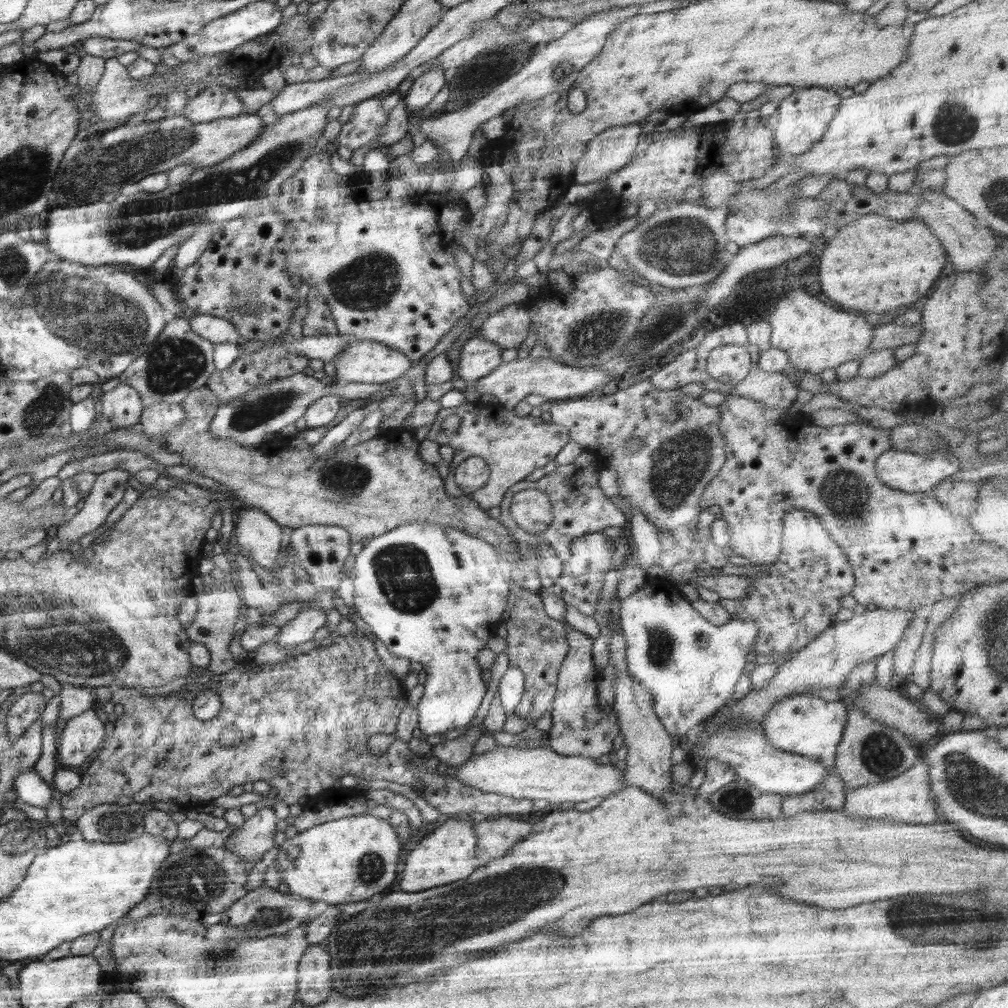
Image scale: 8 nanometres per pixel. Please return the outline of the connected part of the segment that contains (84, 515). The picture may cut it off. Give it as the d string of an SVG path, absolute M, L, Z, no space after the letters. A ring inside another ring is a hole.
M119 469L96 475L95 484L90 489L83 508L57 530L57 537L62 542L60 551L70 553L67 550L70 542L79 543L80 538L112 516L112 511L123 499L126 490L134 488L129 485L132 475L134 474Z

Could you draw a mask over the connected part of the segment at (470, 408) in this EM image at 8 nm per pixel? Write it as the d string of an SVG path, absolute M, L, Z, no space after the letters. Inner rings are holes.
M467 402L457 408L444 408L438 412L436 420L431 424L426 439L441 446L454 448L454 456L450 462L450 474L446 480L446 490L451 497L459 495L455 484L456 468L471 456L481 456L491 469L489 482L482 488L468 494L485 511L498 506L505 497L506 491L514 484L525 480L534 470L543 468L547 462L554 460L562 447L569 441L569 430L566 426L544 422L541 418L518 418L504 408L490 407L489 410L479 410L473 403ZM450 416L460 417L460 427L451 434L442 433L442 422Z

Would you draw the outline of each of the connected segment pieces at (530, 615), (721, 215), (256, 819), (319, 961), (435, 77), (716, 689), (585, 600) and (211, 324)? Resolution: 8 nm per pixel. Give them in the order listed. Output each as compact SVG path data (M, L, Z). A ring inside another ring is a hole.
M510 581L505 611L508 613L508 618L505 620L508 632L505 653L508 655L509 664L518 667L523 672L525 680L524 694L516 706L515 713L534 726L536 720L544 712L550 710L550 704L555 699L560 667L569 649L568 626L559 619L559 616L548 617L544 613L538 593L524 589L514 581ZM548 627L551 628L551 637L549 639L542 638L541 630Z
M698 202L660 206L635 229L626 232L615 244L615 251L644 278L667 288L706 285L729 265L733 255L726 251L725 222L730 204L706 208Z
M272 807L259 808L252 818L244 820L240 829L232 830L223 847L241 861L255 866L266 852L276 846L274 834L277 832L278 822Z
M312 945L302 955L298 965L297 1000L304 1006L313 1007L324 1002L328 992L333 991L330 967L330 954L321 946Z
M430 67L414 80L412 87L403 95L409 114L419 112L422 115L427 110L430 101L446 84L444 71L442 67Z
M663 576L663 580L648 580L640 590L636 590L636 592L630 594L626 600L622 600L622 604L620 604L620 623L622 633L627 642L625 659L627 660L628 672L636 678L636 680L639 680L651 693L654 712L661 720L666 732L669 732L671 737L680 741L691 734L693 728L697 728L702 719L714 715L719 709L732 700L732 694L735 692L735 684L738 682L740 675L743 674L744 666L746 666L747 662L746 655L753 650L755 638L759 633L759 626L756 625L756 622L752 622L752 620L742 621L732 619L730 622L726 622L726 624L716 626L704 619L691 603L678 593L678 590L678 586L669 581L665 576Z
M602 532L590 533L588 536L573 539L570 558L564 561L564 572L550 587L550 591L581 614L593 616L597 610L605 574L609 570L617 570L626 563L623 559L626 546L626 541L619 543L616 538L606 537Z
M197 314L189 317L189 324L190 329L196 332L198 337L202 337L212 344L242 342L242 337L238 335L236 327L223 318L211 314Z

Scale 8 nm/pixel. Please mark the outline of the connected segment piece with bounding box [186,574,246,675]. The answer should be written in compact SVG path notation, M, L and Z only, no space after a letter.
M226 575L220 581L214 582L209 591L204 591L198 597L198 610L190 626L186 627L187 635L192 643L204 645L211 654L211 661L207 668L215 674L222 674L229 670L240 668L246 669L244 663L238 663L229 651L229 644L235 634L234 626L238 622L240 606L243 604L241 594L236 591L232 583L231 575Z

